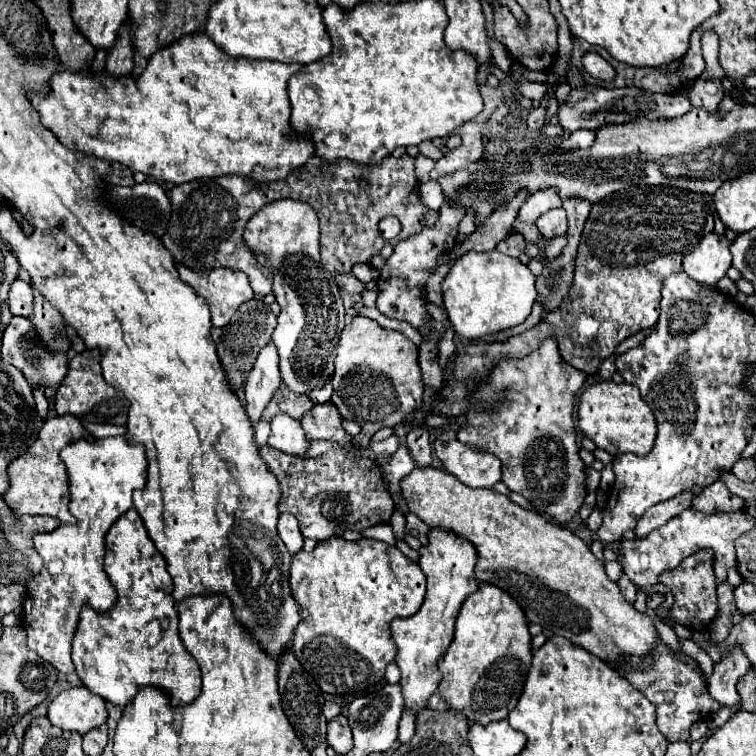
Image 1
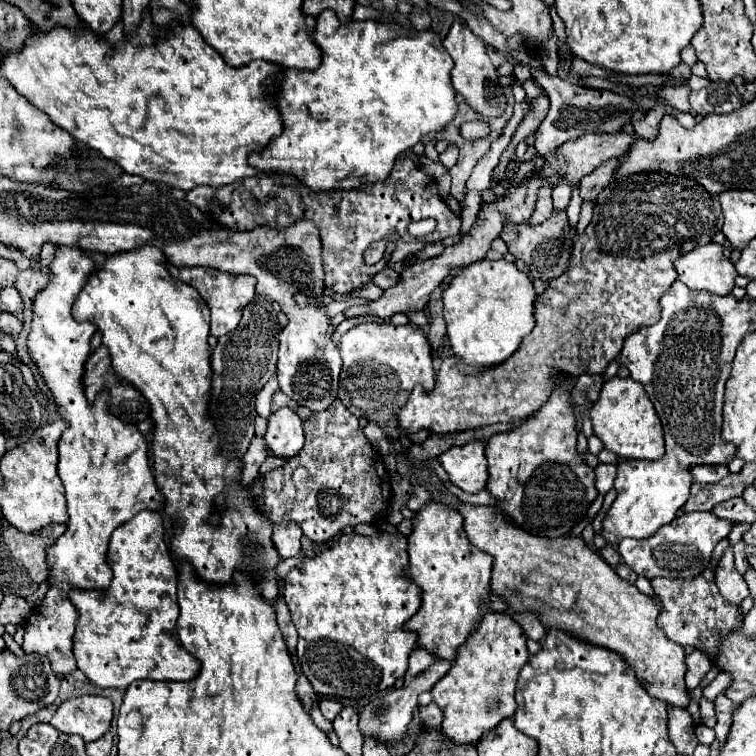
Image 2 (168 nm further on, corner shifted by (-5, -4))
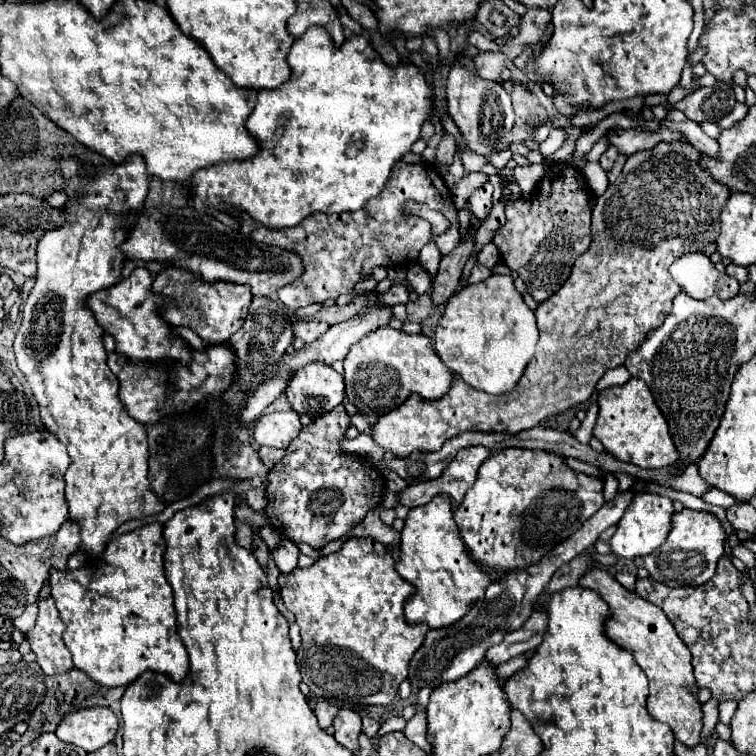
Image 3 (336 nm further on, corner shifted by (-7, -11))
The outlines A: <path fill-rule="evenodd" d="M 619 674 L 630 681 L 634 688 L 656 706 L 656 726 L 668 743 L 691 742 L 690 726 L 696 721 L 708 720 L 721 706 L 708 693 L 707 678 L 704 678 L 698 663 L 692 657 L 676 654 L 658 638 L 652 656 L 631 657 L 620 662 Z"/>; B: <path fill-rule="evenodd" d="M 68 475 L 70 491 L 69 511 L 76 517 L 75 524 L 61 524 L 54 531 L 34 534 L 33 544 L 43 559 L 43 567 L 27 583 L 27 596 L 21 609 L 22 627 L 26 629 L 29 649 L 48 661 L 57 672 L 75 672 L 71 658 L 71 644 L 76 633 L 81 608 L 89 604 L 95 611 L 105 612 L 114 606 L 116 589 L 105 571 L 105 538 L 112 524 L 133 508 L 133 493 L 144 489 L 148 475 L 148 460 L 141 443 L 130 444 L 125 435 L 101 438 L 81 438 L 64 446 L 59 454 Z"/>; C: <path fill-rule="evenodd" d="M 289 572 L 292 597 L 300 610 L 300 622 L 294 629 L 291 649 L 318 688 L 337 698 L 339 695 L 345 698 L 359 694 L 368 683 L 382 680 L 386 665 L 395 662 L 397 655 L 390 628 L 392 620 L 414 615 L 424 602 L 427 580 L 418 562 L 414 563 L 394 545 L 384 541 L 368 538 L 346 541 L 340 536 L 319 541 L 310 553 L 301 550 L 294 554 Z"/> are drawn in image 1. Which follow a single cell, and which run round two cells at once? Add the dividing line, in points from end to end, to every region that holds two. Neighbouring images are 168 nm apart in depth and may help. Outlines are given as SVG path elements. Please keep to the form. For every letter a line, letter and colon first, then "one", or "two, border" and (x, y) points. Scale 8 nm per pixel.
A: one
B: one
C: one

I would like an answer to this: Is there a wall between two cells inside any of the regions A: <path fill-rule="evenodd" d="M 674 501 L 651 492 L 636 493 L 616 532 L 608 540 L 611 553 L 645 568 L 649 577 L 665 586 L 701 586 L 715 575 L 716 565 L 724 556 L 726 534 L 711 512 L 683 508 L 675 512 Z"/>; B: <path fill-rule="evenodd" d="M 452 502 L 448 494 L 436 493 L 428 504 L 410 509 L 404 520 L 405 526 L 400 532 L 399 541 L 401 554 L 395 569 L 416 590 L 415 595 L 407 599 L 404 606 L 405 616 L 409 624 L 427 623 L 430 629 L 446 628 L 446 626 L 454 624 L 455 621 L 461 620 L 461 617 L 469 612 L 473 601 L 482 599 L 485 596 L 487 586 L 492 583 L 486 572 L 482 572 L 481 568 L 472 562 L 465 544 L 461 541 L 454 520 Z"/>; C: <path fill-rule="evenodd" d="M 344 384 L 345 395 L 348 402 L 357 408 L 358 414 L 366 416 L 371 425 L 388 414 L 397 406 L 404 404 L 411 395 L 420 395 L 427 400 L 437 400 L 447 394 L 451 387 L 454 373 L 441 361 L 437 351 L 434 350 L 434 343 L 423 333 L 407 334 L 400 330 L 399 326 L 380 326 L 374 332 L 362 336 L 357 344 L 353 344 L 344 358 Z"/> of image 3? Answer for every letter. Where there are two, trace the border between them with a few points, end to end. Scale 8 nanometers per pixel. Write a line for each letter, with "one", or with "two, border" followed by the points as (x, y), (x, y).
A: two, border (675, 512), (671, 516), (671, 527), (664, 541), (650, 554), (642, 555), (633, 561)
B: one
C: one

